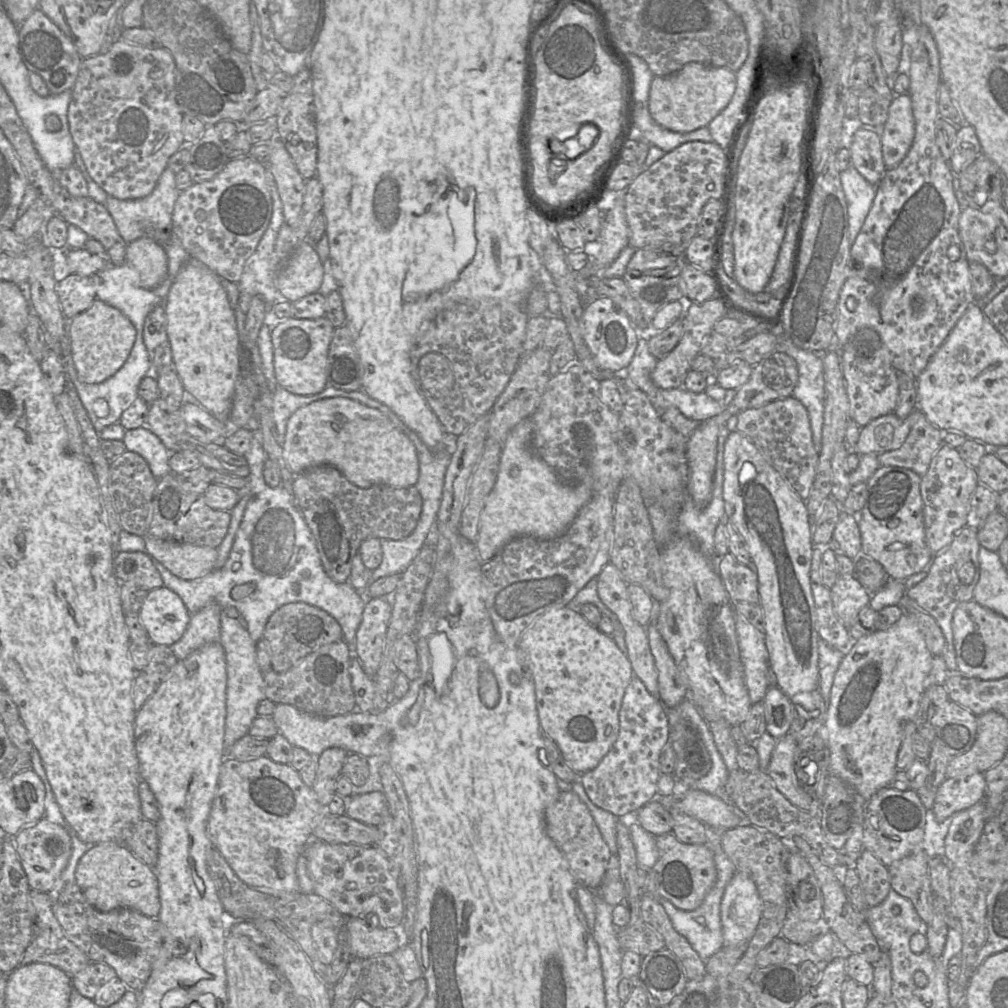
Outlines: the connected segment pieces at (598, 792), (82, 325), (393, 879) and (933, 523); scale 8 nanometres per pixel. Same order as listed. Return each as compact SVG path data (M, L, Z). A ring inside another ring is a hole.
M633 676L622 699L617 739L595 768L580 775L579 781L591 801L600 808L613 813L619 819L628 820L638 809L656 798L657 783L661 775L660 757L664 748L669 744L669 734L667 708L657 696L647 690L637 676Z
M95 299L87 310L69 321L69 336L79 380L86 384L98 384L123 366L135 342L136 329L120 310Z
M311 840L302 855L307 860L314 894L330 902L345 917L361 918L384 929L400 929L405 906L399 871L378 847Z
M942 444L920 483L926 543L934 555L945 550L958 531L966 526L970 499L978 484L976 468L968 465L956 448Z

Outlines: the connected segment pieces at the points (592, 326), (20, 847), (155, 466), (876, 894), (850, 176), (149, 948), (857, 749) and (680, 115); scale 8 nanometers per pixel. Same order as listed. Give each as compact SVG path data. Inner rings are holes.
M594 297L583 310L583 339L595 362L604 371L626 369L635 353L641 333L631 323L627 314L610 298Z
M45 817L22 828L13 838L30 889L49 892L66 867L72 851L71 837L62 826Z
M147 426L126 430L123 442L126 450L138 453L147 461L157 480L171 472L169 467L171 452Z
M863 849L854 868L868 907L879 905L891 890L887 867L870 851Z
M853 166L840 173L847 201L849 240L853 244L870 211L877 185L870 184Z
M75 882L65 885L52 905L52 912L65 936L82 950L91 962L109 965L116 972L116 976L126 984L127 989L142 990L150 976L153 962L166 941L166 930L157 918L147 917L129 908L100 912L87 901Z
M907 613L889 628L876 630L853 641L835 674L824 724L816 735L804 739L801 760L808 760L810 764L811 758L817 757L811 752L819 752L818 748L827 748L829 775L854 787L867 801L880 789L889 786L897 770L896 760L904 727L914 720L922 695L928 688L933 657L916 620Z
M689 62L675 73L653 78L649 91L649 113L663 128L691 132L706 127L725 109L735 93L736 85L736 75L728 68Z

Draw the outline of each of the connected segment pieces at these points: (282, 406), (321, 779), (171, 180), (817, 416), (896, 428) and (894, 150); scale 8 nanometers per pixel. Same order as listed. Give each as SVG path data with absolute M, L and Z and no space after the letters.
M277 386L273 394L272 414L276 425L277 441L283 447L286 424L290 416L300 407L316 401L313 395L296 395Z
M332 747L315 757L318 762L316 777L311 787L319 803L327 807L336 793L336 784L348 756L342 748Z
M166 168L148 196L134 200L121 200L108 196L105 207L113 218L119 234L127 244L142 237L148 237L156 243L163 244L170 237L172 213L179 194L180 191L175 184L175 173Z
M779 336L777 351L795 359L799 378L793 390L793 397L806 407L811 423L813 443L819 453L822 449L822 434L825 408L825 379L823 362L815 351L794 345L789 339Z
M916 408L905 419L898 418L893 412L872 420L860 429L859 439L851 452L880 454L900 448L921 415L924 414Z
M908 93L896 95L889 105L888 117L880 135L886 169L896 167L905 158L914 135L911 97Z

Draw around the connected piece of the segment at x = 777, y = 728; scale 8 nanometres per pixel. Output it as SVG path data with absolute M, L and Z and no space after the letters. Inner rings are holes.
M776 685L766 691L764 700L767 732L775 739L789 733L793 720L793 704L791 699Z

